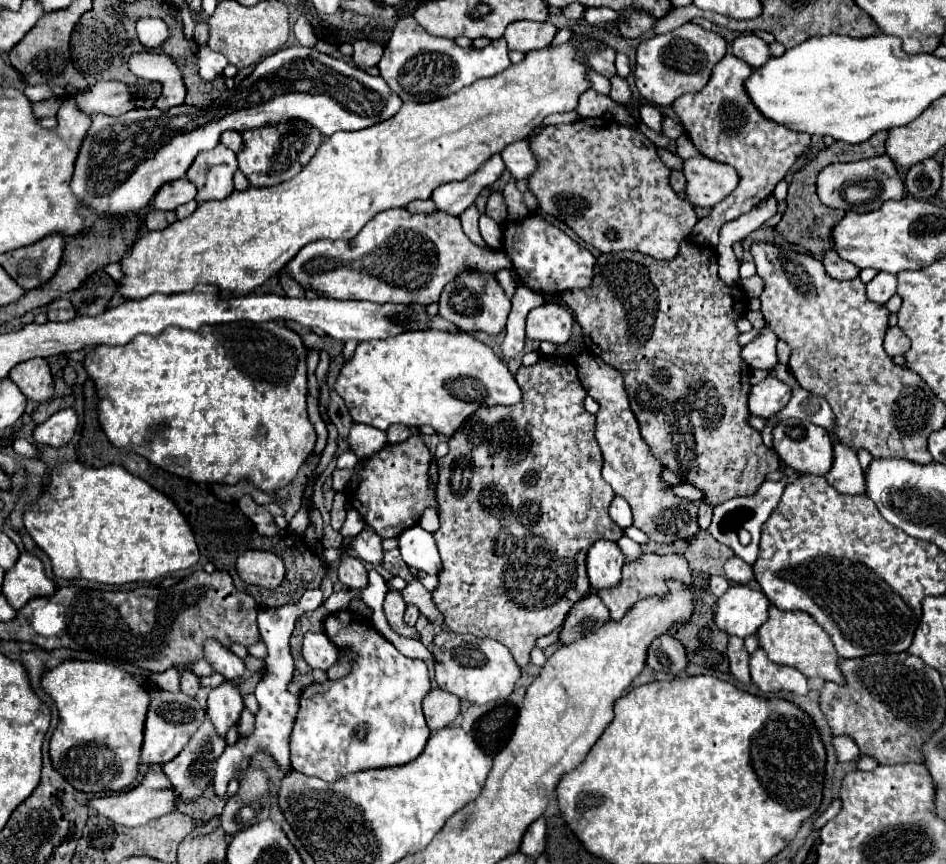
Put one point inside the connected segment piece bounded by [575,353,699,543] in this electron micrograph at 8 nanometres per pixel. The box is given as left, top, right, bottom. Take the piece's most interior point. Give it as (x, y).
(629, 467)

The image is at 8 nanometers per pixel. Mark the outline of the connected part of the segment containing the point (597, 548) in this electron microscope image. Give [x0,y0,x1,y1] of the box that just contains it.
[587,541,625,589]

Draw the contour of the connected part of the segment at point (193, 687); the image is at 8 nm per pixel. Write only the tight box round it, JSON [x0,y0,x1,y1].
[181,671,199,697]

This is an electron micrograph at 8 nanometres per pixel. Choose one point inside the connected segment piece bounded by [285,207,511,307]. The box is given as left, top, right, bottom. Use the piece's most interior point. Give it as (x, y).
(397, 258)

